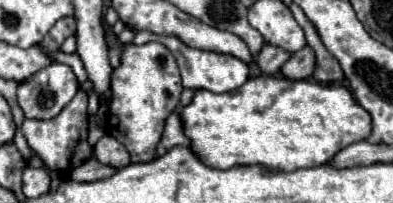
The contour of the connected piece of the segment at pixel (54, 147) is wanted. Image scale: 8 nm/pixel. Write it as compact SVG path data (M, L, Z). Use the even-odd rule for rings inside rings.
M79 90L75 98L61 110L59 116L55 116L53 120L27 120L25 118L21 130L27 138L29 148L43 160L45 168L49 172L59 172L67 176L93 156L93 148L87 142L87 134L89 134L87 122L89 122L87 94Z

